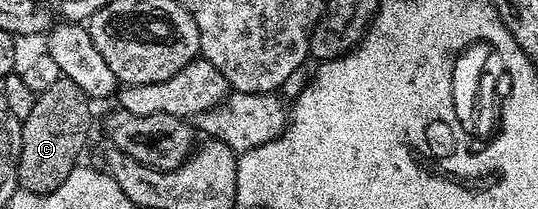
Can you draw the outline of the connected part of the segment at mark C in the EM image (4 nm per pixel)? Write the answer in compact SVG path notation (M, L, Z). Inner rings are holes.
M59 76L48 90L38 94L33 111L22 118L21 155L19 156L19 189L28 193L52 193L80 164L79 156L91 133L91 106L73 79Z

